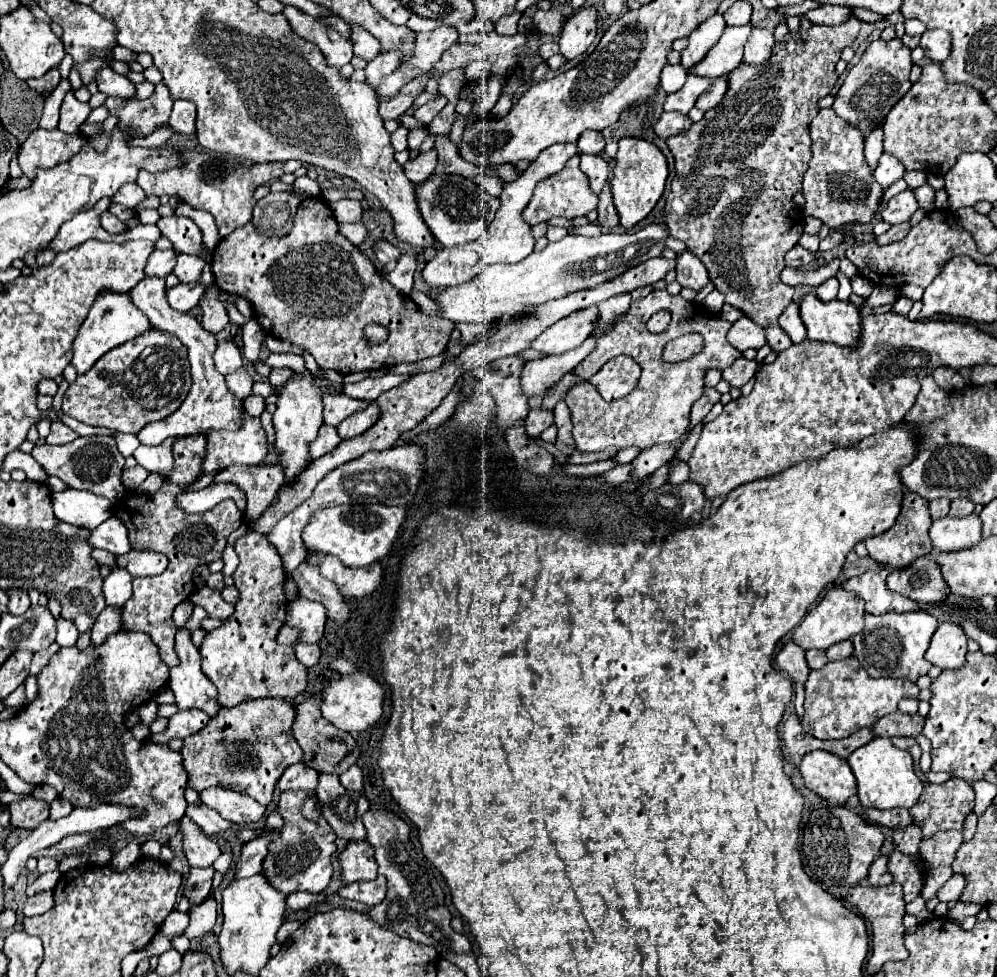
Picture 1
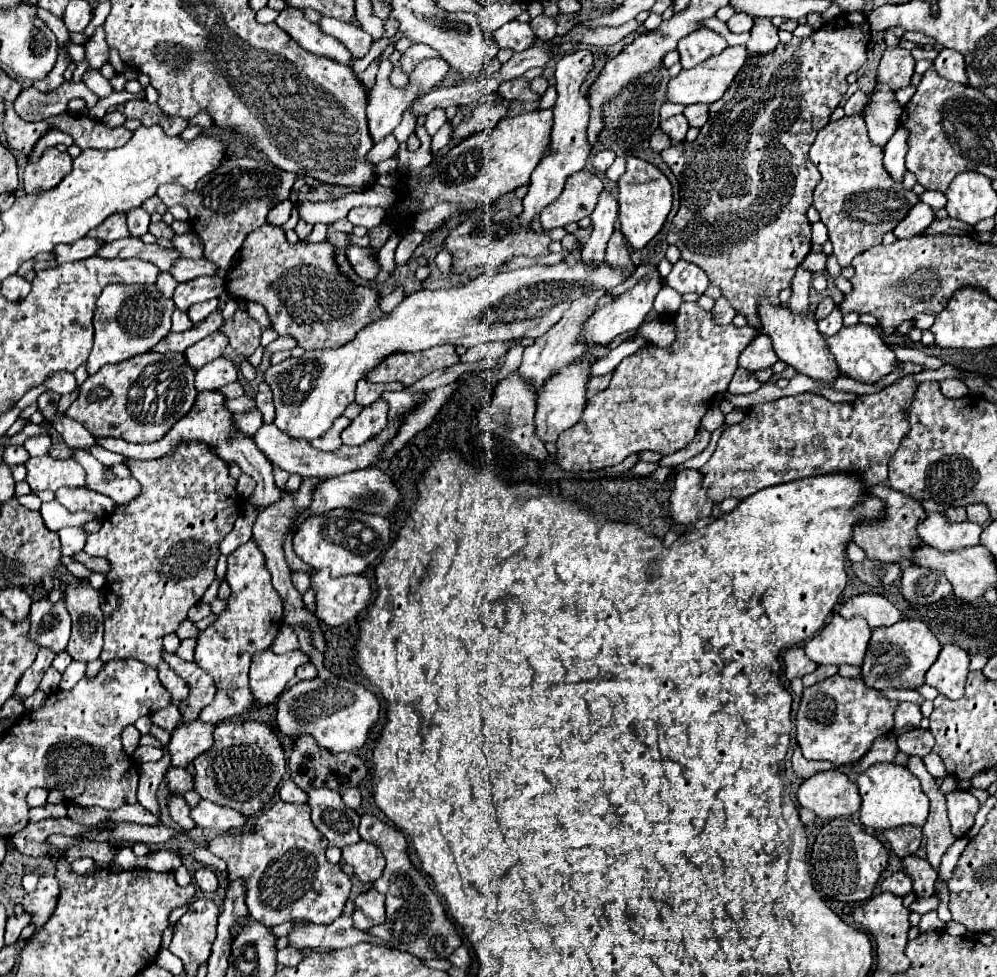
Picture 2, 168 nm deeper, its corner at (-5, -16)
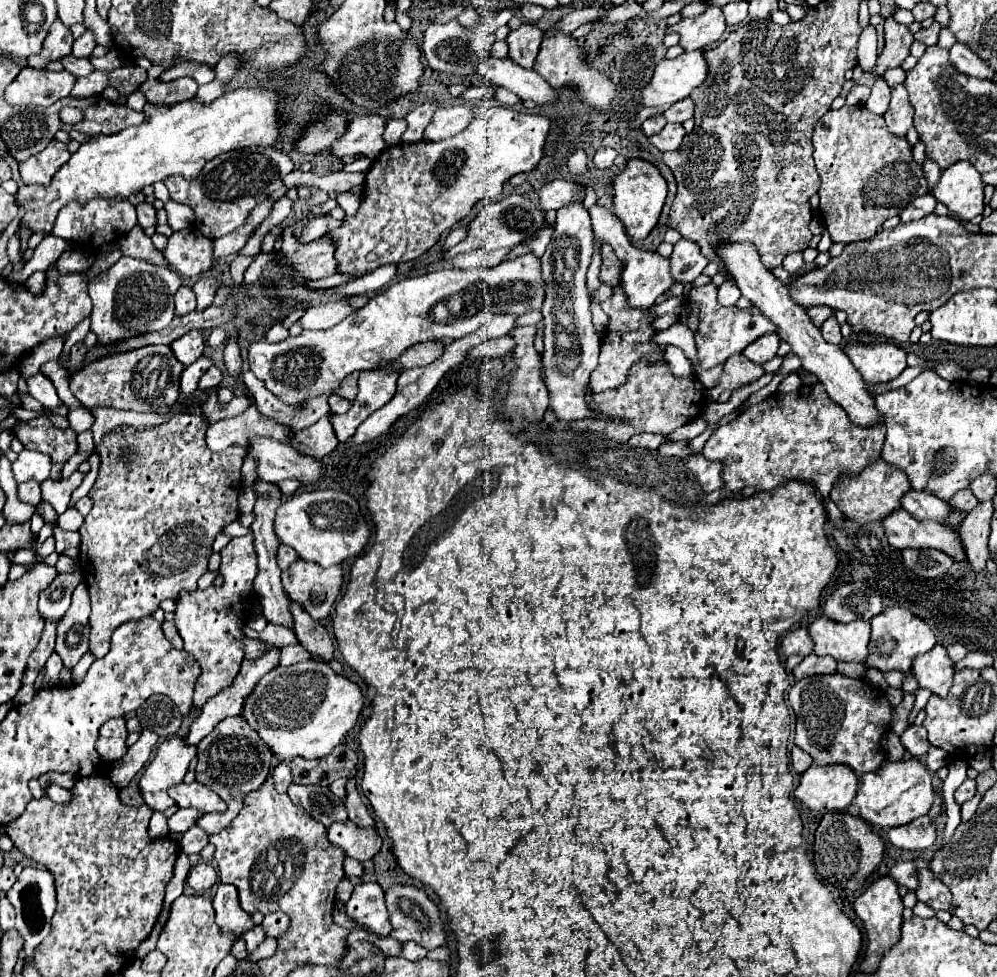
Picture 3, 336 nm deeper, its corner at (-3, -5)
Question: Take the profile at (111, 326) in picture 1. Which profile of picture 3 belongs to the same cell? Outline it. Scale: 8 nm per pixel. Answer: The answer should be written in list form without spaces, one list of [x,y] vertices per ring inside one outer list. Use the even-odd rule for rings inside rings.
[[[122,257],[108,271],[96,275],[88,285],[88,295],[94,305],[90,331],[98,337],[98,345],[108,345],[168,327],[174,317],[174,293],[180,285],[182,281],[178,273],[132,257]]]

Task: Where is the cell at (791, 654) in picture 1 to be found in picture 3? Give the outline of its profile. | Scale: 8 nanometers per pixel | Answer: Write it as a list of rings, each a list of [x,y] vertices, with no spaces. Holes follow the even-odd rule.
[[[798,627],[790,633],[786,633],[782,639],[782,653],[786,657],[790,657],[790,655],[808,657],[812,653],[812,649],[814,649],[814,643],[812,643],[806,627]]]

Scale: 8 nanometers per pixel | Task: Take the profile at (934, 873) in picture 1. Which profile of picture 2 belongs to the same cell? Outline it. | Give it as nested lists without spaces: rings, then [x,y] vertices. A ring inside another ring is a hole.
[[[962,836],[962,838],[958,838],[958,840],[946,850],[946,854],[944,854],[944,858],[942,858],[942,864],[940,864],[940,874],[942,874],[944,882],[948,882],[948,878],[950,878],[952,870],[954,870],[956,862],[958,862],[958,858],[960,858],[960,854],[962,854],[962,850],[966,848],[968,842],[970,842],[970,838],[968,838],[968,836]]]

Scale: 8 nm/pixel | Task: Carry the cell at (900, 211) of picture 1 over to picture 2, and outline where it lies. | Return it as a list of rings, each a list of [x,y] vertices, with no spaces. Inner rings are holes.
[[[920,202],[920,204],[916,204],[916,206],[908,212],[908,216],[894,228],[894,234],[896,234],[898,238],[912,238],[912,236],[916,236],[916,234],[922,234],[922,232],[932,224],[932,220],[934,220],[934,210],[932,210],[928,204]]]

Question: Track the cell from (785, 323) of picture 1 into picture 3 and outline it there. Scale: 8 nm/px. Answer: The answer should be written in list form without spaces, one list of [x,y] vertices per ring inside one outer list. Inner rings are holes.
[[[788,253],[788,257],[784,257],[782,267],[790,273],[790,275],[798,275],[798,271],[802,269],[804,261],[802,261],[802,253]]]

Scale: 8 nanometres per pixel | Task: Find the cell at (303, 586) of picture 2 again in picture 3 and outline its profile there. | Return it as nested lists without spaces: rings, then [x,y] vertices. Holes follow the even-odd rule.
[[[280,545],[278,547],[278,555],[276,555],[276,559],[278,559],[278,567],[282,569],[282,571],[286,571],[294,561],[298,561],[300,557],[294,553],[294,549],[292,547],[288,547],[288,545]]]

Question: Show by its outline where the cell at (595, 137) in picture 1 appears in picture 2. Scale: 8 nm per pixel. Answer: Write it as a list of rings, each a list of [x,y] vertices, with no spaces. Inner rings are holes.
[[[610,150],[596,152],[596,154],[592,156],[592,166],[594,166],[594,170],[598,170],[598,172],[606,172],[606,170],[612,166],[614,158],[616,158],[616,154],[610,152]]]

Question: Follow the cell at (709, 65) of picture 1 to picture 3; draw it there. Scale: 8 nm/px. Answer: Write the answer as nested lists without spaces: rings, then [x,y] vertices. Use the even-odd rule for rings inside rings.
[[[704,49],[686,51],[676,59],[662,59],[650,85],[642,93],[642,103],[646,107],[672,105],[680,99],[690,97],[692,89],[700,87],[708,77],[708,61],[704,59]]]

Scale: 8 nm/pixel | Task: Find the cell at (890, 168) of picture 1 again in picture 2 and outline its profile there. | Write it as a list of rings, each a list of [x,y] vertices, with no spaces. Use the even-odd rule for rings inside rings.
[[[898,126],[894,136],[890,138],[890,144],[886,144],[886,148],[884,148],[884,166],[894,180],[902,180],[904,172],[906,172],[906,166],[904,166],[906,140],[908,140],[906,128]]]

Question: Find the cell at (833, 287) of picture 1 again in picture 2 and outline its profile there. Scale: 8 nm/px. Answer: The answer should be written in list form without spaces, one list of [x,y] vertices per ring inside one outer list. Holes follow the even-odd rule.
[[[834,308],[834,312],[828,318],[818,320],[818,330],[826,336],[834,336],[840,328],[842,328],[842,312],[838,308]]]

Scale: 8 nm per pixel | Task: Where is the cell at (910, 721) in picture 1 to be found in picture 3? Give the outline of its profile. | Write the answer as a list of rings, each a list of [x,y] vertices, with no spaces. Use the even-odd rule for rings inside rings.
[[[910,725],[910,727],[900,735],[900,743],[902,743],[904,749],[906,749],[908,753],[912,753],[914,757],[922,757],[922,755],[928,751],[928,747],[930,747],[930,743],[928,743],[928,739],[926,739],[926,729],[924,729],[924,725]]]

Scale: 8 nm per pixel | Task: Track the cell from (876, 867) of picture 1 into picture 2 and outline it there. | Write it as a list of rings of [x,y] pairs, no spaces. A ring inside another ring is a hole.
[[[894,872],[882,882],[882,892],[892,892],[896,896],[906,896],[912,892],[912,878],[906,872]]]

